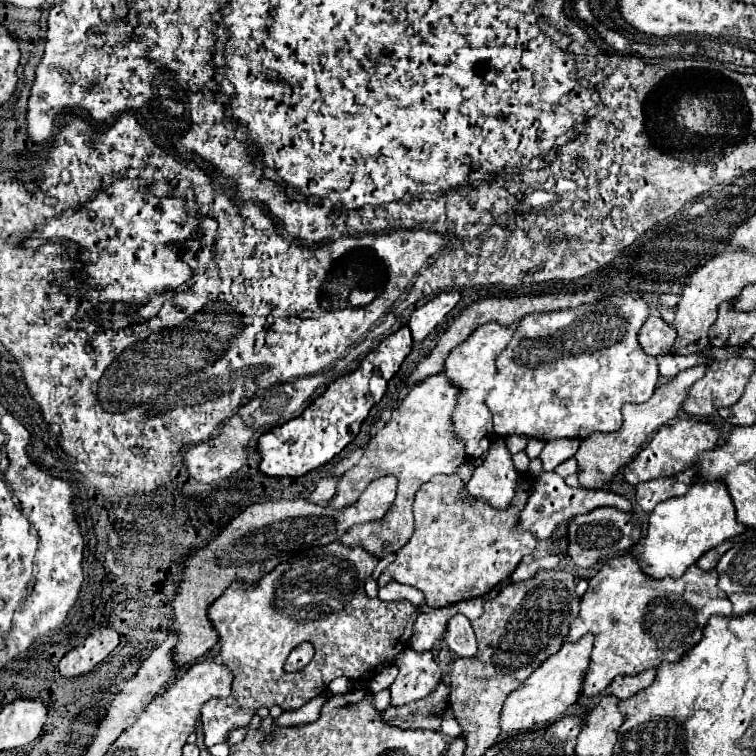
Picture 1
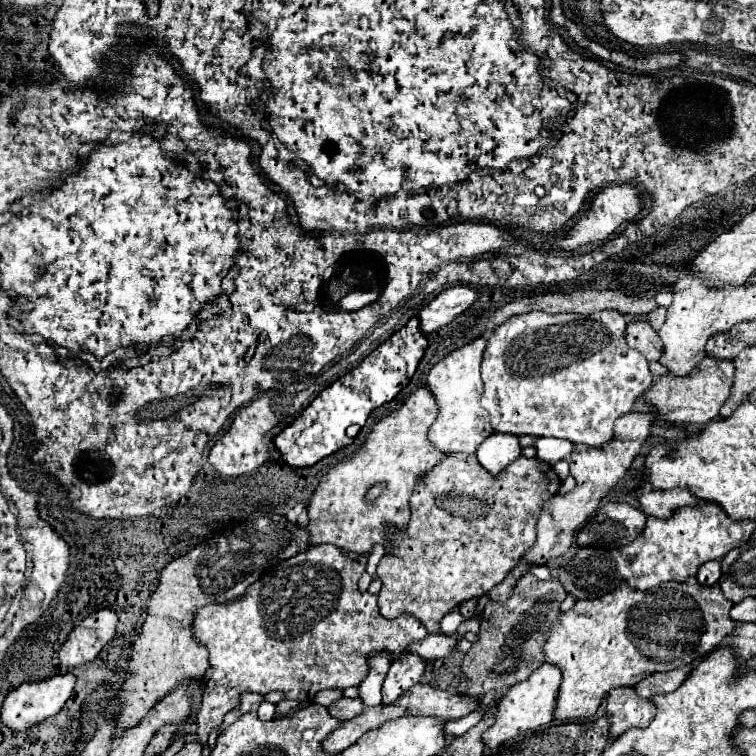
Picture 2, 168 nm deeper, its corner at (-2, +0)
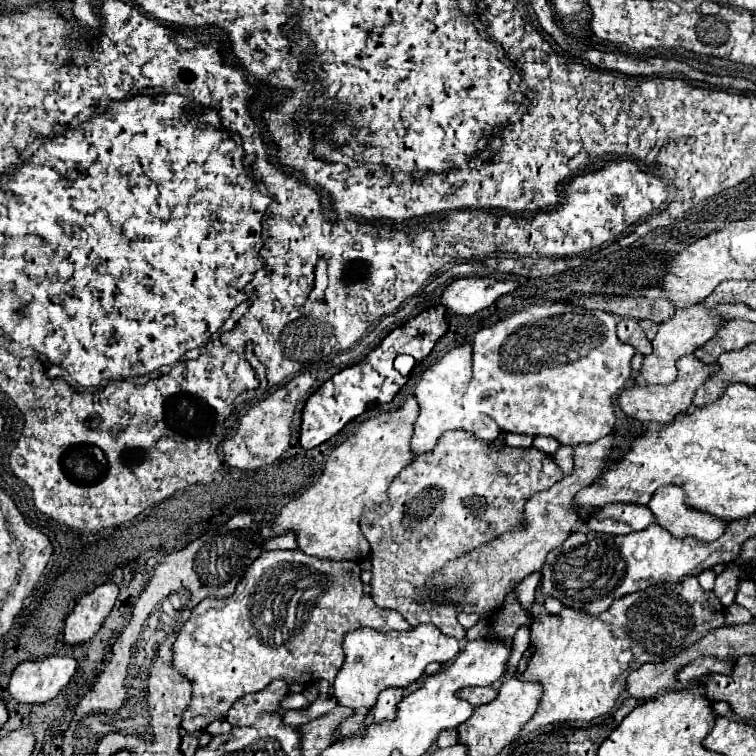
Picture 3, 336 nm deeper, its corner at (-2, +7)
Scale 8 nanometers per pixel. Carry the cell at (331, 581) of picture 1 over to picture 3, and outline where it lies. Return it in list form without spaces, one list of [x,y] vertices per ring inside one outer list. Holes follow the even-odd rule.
[[[270,550],[252,562],[236,592],[224,600],[202,600],[180,628],[174,644],[174,666],[192,680],[192,702],[182,718],[182,728],[202,734],[214,720],[222,720],[236,698],[266,688],[272,680],[282,678],[288,684],[310,686],[316,680],[332,680],[344,664],[342,640],[346,632],[372,628],[378,632],[402,632],[412,626],[394,610],[382,612],[362,590],[360,562],[356,560],[320,560],[298,550]]]

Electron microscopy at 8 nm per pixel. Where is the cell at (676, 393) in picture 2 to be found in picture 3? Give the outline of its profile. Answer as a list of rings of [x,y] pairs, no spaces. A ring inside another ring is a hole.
[[[694,354],[682,356],[678,362],[678,376],[672,384],[654,384],[654,386],[632,386],[626,388],[620,396],[618,396],[618,406],[622,408],[624,414],[640,420],[640,422],[672,422],[676,416],[686,414],[692,410],[692,400],[696,390],[712,376],[720,370],[718,362],[712,364],[704,364],[702,360],[698,360]]]

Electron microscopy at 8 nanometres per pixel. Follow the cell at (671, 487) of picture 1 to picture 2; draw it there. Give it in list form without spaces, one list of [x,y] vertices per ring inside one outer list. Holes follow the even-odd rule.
[[[680,487],[668,491],[648,491],[642,493],[638,501],[642,505],[642,511],[656,519],[670,519],[676,509],[698,505],[698,499],[690,491]]]

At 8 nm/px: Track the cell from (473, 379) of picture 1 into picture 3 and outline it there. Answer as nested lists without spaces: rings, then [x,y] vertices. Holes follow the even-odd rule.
[[[470,344],[456,346],[454,350],[444,354],[442,360],[438,360],[434,366],[430,366],[422,374],[422,378],[414,390],[418,404],[420,404],[420,416],[414,424],[414,436],[412,436],[412,450],[416,454],[432,450],[436,446],[438,438],[448,430],[466,430],[482,440],[494,440],[500,434],[500,428],[488,416],[464,410],[462,396],[464,396],[470,380],[472,380],[472,346]]]

